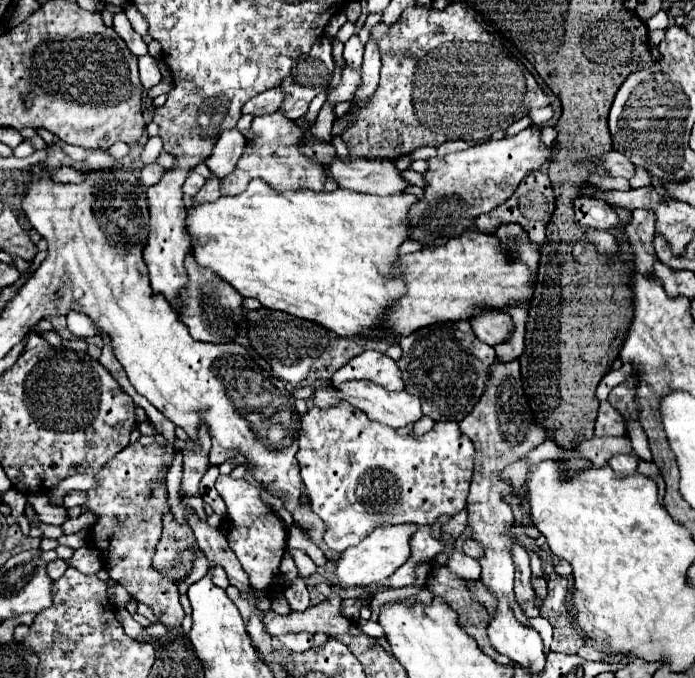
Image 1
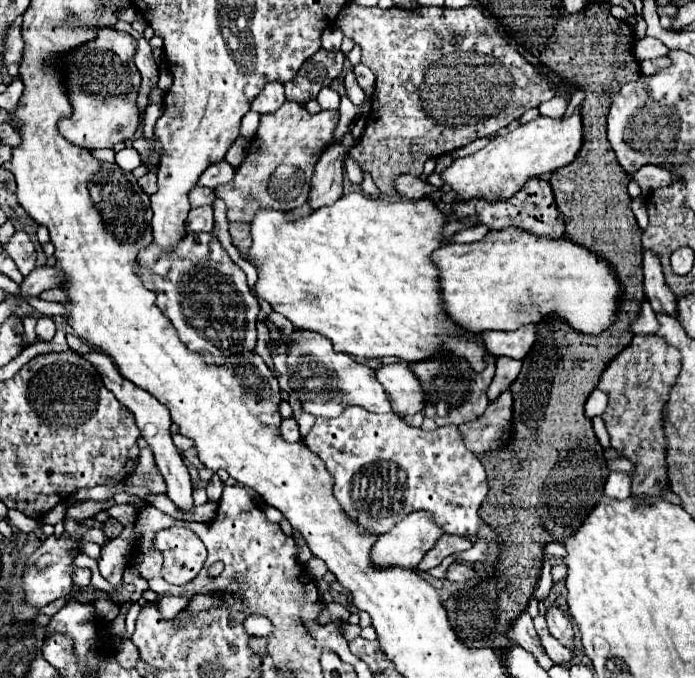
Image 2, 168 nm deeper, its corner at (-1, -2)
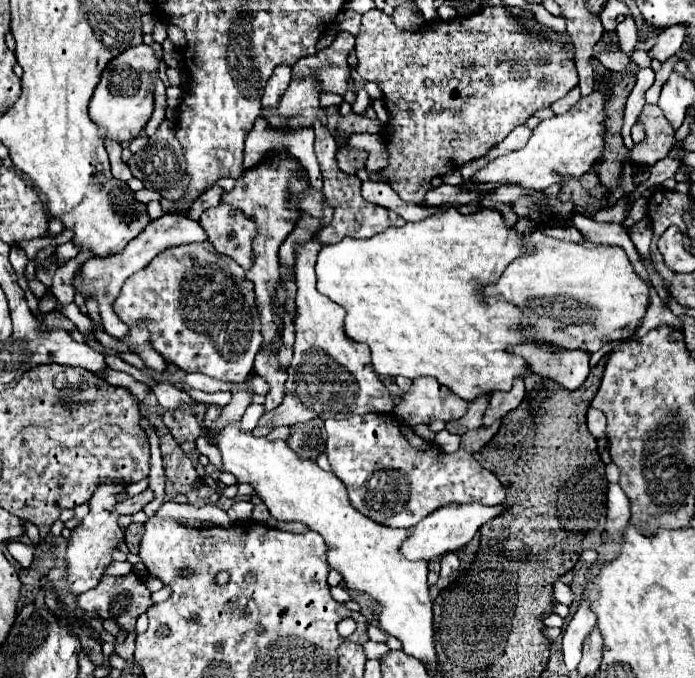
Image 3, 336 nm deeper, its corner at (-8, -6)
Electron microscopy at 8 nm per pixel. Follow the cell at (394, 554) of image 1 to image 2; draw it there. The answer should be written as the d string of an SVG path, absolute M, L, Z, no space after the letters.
M413 512L407 518L403 518L393 530L377 536L375 546L371 548L371 564L375 568L391 568L391 566L399 566L405 570L415 570L417 564L421 562L423 554L427 550L433 548L433 544L439 540L439 536L443 534L443 530L439 530L435 526L435 522L431 520L429 514L423 512Z

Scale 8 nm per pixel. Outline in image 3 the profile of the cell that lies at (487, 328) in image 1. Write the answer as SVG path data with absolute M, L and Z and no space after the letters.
M518 344L510 350L522 356L534 374L550 378L568 390L580 388L590 374L590 354L584 350L562 348L554 354L532 344Z

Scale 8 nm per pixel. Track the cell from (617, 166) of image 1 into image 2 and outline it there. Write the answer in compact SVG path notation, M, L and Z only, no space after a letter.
M641 166L635 174L631 174L631 180L635 180L641 188L641 194L647 196L651 190L671 184L671 174L661 166Z

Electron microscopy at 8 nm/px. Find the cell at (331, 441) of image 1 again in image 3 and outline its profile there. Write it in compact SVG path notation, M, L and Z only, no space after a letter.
M362 414L350 416L344 420L326 420L326 454L332 466L332 472L344 482L348 488L350 502L364 516L386 524L390 528L412 528L426 514L450 504L450 502L480 502L480 504L500 504L504 502L504 486L498 478L480 466L474 456L466 450L458 450L454 454L440 452L430 442L422 440L414 434L410 426L404 426L398 418L386 414Z

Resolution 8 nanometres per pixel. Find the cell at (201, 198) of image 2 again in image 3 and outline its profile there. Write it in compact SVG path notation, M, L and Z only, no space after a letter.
M218 204L202 214L200 224L220 254L230 256L244 270L250 270L254 262L252 240L254 234L258 234L252 218L246 218L240 210L234 210L228 204Z

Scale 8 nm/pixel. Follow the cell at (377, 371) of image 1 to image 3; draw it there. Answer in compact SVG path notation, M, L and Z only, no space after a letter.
M418 378L412 382L408 394L404 394L402 402L395 408L395 415L406 426L428 424L430 420L452 422L466 414L468 402L454 396L446 390L446 386L438 388L436 378Z

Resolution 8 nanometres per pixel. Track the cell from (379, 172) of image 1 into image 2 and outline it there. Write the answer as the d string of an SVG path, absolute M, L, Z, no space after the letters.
M399 174L399 176L395 176L395 178L393 178L393 186L395 186L395 190L397 190L399 196L409 198L409 200L425 198L425 196L429 196L431 192L437 190L437 188L431 186L429 182L423 182L421 178L411 176L411 174Z

